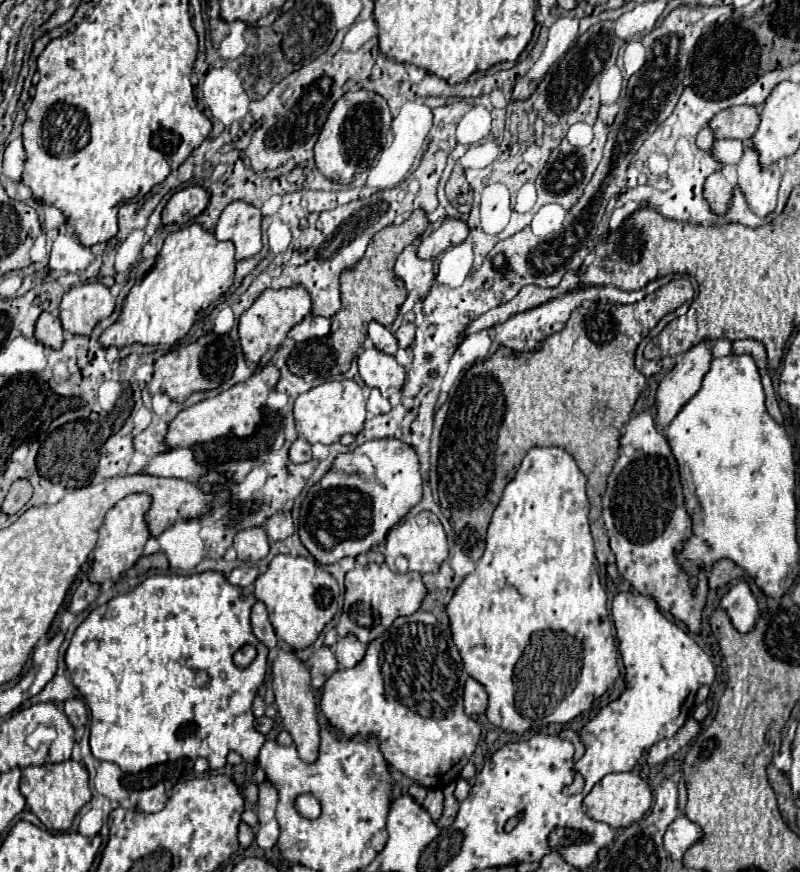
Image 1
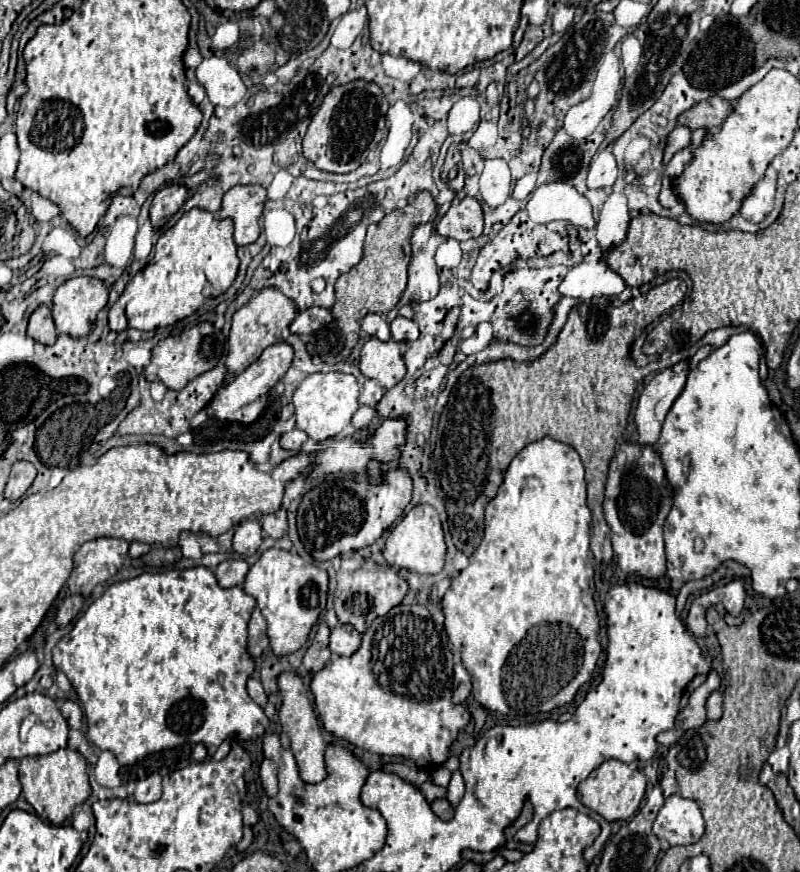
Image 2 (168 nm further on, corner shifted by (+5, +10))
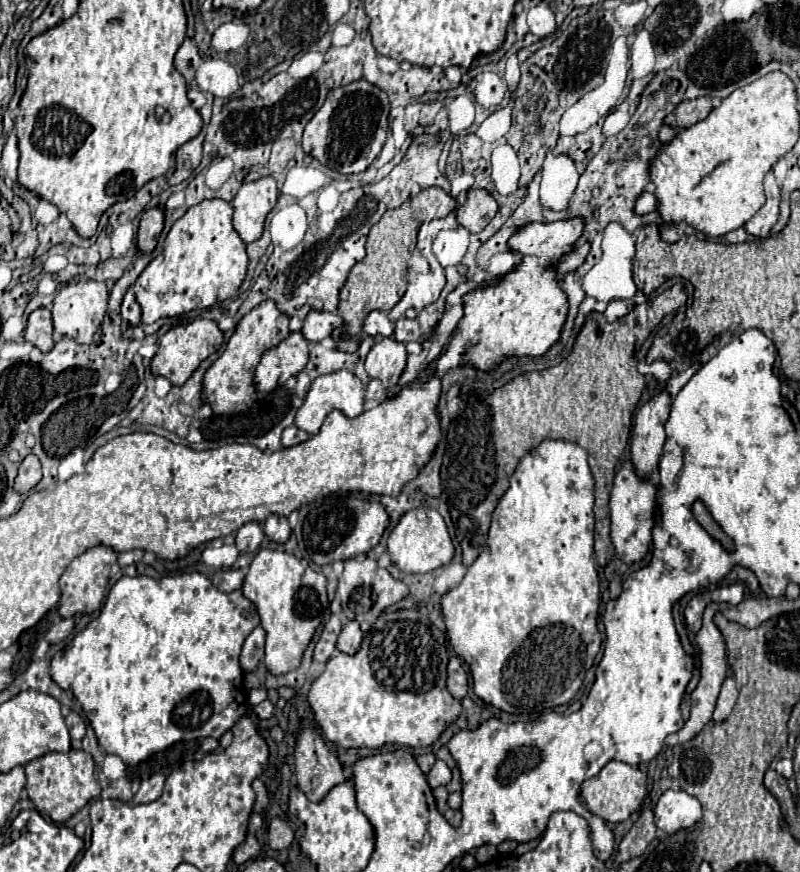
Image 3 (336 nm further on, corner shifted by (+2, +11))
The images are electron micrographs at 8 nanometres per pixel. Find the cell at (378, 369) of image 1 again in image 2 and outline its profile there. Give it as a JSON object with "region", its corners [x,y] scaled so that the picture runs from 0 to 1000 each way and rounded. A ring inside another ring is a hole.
{"region":[[[464,385],[451,399],[451,427],[459,436],[474,436],[474,440],[486,447],[506,431],[504,408],[494,390],[476,392]]]}

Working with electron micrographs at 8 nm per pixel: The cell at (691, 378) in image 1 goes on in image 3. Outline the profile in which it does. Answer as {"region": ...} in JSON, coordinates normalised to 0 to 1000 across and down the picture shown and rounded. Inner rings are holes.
{"region":[[[828,446],[810,462],[805,462],[793,476],[790,492],[790,531],[798,545],[815,545],[830,513],[830,485],[835,481],[840,453]]]}

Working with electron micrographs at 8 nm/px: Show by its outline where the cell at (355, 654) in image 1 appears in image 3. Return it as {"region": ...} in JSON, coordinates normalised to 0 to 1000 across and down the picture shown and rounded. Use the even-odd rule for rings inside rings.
{"region":[[[433,712],[428,717],[420,744],[428,747],[428,749],[433,749],[433,751],[443,751],[450,744],[453,733],[455,733],[455,726],[453,726],[448,712]]]}

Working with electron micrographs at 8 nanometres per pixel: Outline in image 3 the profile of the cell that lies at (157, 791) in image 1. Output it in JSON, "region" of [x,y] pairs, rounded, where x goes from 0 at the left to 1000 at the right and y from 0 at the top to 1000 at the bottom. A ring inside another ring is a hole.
{"region":[[[195,886],[188,893],[178,896],[173,909],[168,912],[168,921],[190,921],[190,919],[195,919],[205,907],[205,893],[208,891],[203,886]]]}

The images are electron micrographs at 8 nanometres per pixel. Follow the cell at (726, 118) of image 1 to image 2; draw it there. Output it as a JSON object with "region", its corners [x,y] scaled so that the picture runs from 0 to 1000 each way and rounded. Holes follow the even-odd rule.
{"region":[[[889,110],[886,115],[879,115],[879,117],[864,122],[859,128],[851,128],[846,140],[864,149],[891,147],[891,144],[896,147],[914,131],[914,126],[916,126],[916,122],[909,115],[904,115],[899,110]]]}

